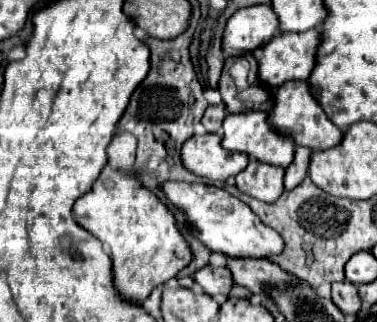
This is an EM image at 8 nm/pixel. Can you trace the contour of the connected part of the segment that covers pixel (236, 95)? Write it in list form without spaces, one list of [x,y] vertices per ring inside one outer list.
[[[249,56],[251,70],[247,78],[247,88],[239,90],[229,74],[229,64],[225,66],[221,80],[219,80],[219,92],[229,112],[247,112],[247,110],[265,110],[269,112],[269,106],[273,106],[271,92],[257,82],[257,60]]]

